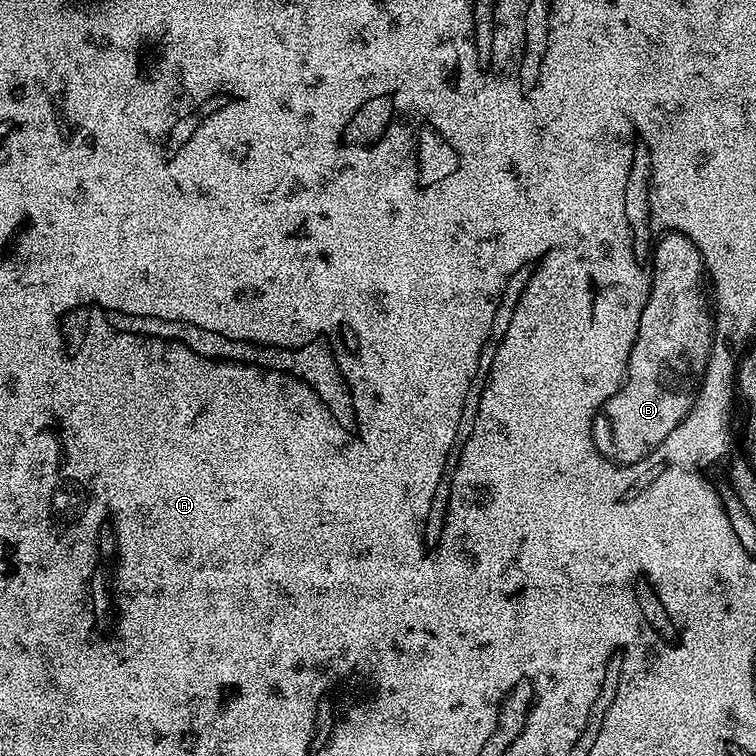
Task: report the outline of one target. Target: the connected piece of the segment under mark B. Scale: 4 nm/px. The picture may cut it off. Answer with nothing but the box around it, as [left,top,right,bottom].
[592,232,714,464]

